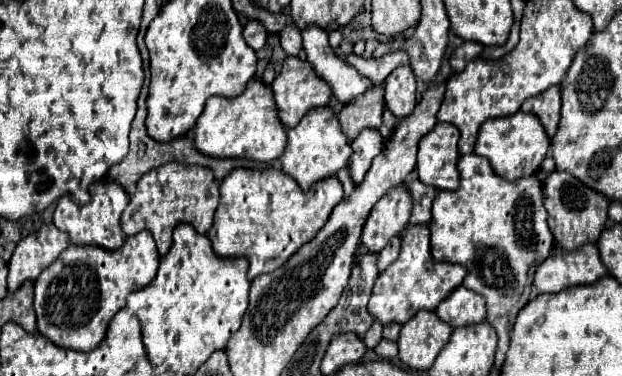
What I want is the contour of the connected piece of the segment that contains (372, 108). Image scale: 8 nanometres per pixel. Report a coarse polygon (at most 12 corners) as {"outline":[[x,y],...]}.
{"outline":[[374,85],[338,115],[348,139],[380,127],[384,87]]}

